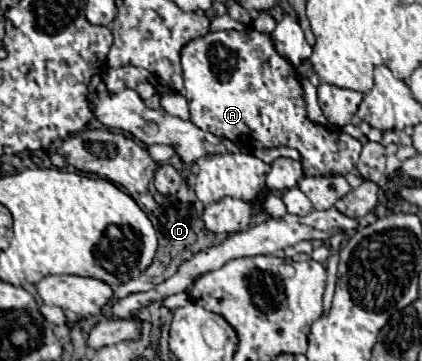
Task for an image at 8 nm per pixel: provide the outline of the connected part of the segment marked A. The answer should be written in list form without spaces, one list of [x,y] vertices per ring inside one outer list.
[[[222,30],[222,32],[210,32],[202,38],[196,38],[188,42],[182,48],[182,62],[184,62],[184,86],[186,86],[186,98],[190,106],[190,120],[206,132],[212,132],[214,136],[228,138],[232,142],[244,140],[252,148],[272,148],[272,146],[290,146],[296,148],[302,154],[302,168],[308,176],[320,176],[328,172],[348,174],[354,170],[356,160],[360,156],[360,142],[344,132],[330,130],[326,126],[312,124],[306,118],[306,104],[302,98],[302,86],[300,86],[300,74],[288,60],[284,60],[272,44],[272,38],[268,34],[262,34],[258,30],[248,30],[246,34],[240,34],[236,30]]]

